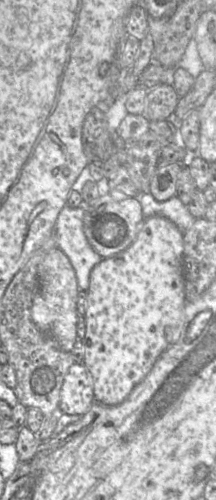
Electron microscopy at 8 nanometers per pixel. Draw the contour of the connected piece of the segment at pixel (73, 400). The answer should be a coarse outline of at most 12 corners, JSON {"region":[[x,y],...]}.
{"region":[[74,363],[61,387],[60,413],[83,416],[94,402],[93,381]]}

